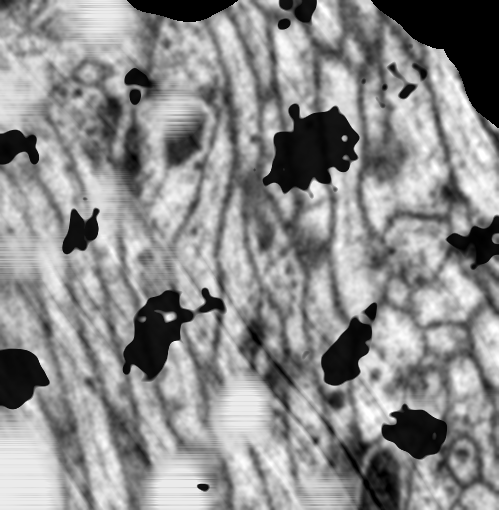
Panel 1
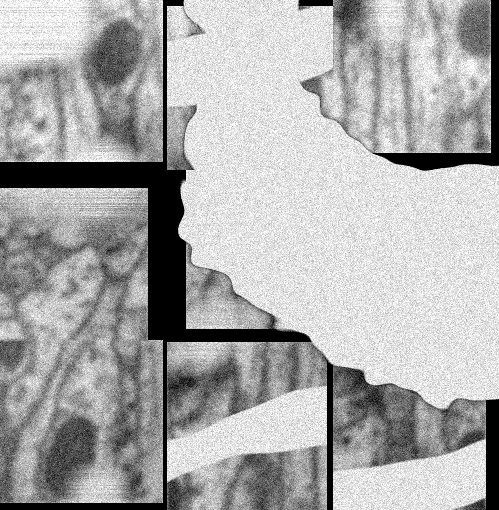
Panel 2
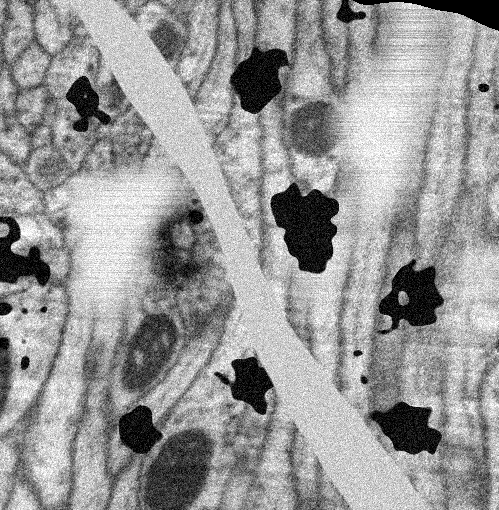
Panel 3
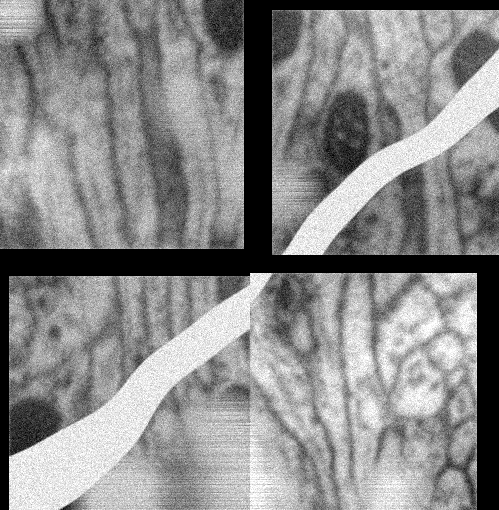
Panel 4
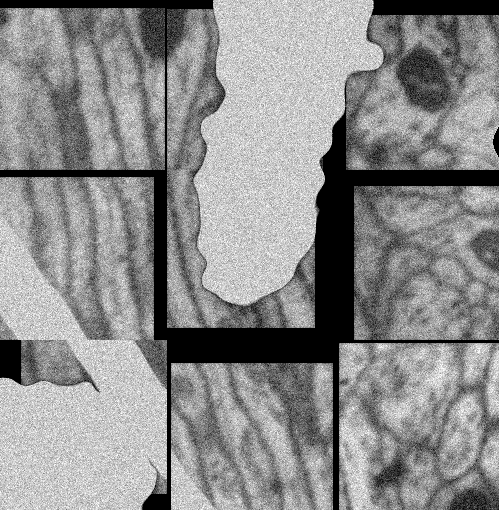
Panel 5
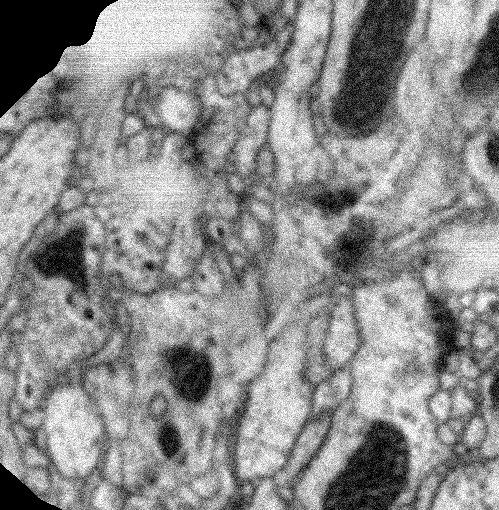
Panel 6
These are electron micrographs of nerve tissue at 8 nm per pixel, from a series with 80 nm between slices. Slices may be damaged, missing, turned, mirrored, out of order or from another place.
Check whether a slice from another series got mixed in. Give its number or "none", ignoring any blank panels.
6

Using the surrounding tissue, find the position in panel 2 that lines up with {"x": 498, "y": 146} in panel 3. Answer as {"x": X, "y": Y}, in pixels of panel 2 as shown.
{"x": 446, "y": 75}

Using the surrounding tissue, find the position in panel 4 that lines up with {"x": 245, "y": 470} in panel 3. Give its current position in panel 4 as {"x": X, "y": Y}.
{"x": 173, "y": 23}

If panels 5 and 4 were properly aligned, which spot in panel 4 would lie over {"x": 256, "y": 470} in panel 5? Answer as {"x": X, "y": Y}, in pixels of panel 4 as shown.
{"x": 303, "y": 504}

